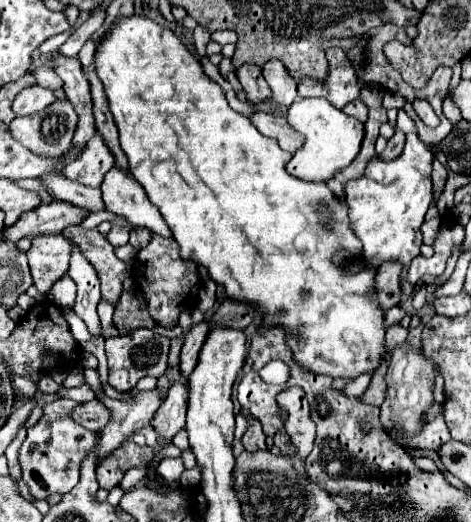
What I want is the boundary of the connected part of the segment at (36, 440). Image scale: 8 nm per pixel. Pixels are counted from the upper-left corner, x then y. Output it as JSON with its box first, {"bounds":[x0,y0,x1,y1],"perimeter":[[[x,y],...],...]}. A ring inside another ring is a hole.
{"bounds":[19,398,95,498],"perimeter":[[[57,398],[55,402],[49,402],[43,410],[41,420],[27,430],[27,438],[21,446],[19,460],[23,470],[23,480],[29,486],[31,496],[35,498],[47,498],[55,492],[67,494],[73,490],[73,486],[79,482],[79,466],[87,450],[95,444],[95,432],[85,430],[73,418],[67,414],[69,408],[73,408],[77,402],[69,398]]]}

